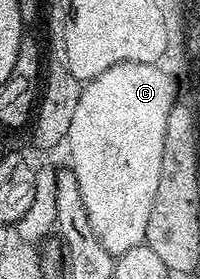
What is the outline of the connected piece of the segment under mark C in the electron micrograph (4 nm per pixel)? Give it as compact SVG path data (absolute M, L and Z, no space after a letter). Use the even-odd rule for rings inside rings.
M123 61L110 67L82 89L72 124L65 139L70 155L70 170L77 179L83 206L95 235L113 257L143 244L151 204L158 191L162 169L162 150L165 142L166 121L178 98L176 83L159 64Z

